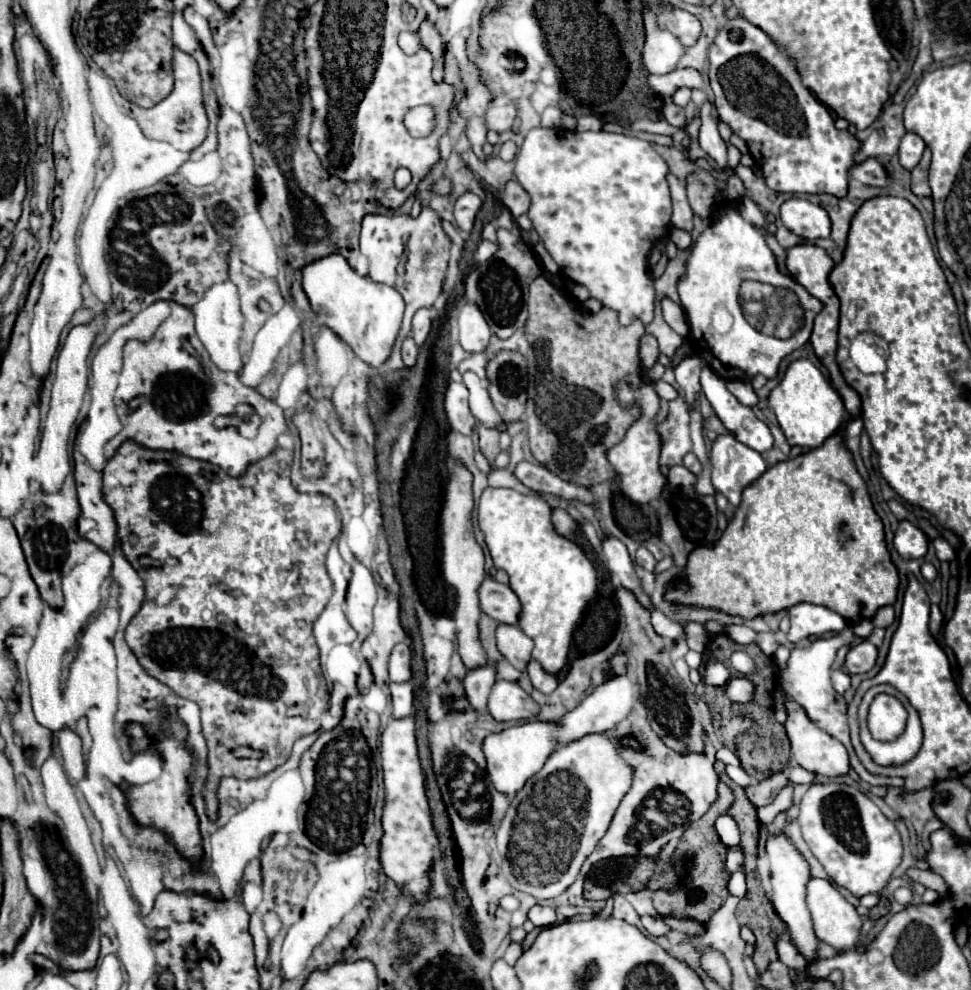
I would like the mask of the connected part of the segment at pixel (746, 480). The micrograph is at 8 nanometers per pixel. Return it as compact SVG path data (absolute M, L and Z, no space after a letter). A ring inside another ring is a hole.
M728 434L718 436L712 444L710 462L714 488L724 494L734 508L740 506L742 490L768 468L760 452L752 452L752 448L736 444L736 440L732 440Z

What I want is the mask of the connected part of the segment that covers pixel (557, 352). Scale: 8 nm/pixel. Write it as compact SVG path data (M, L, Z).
M544 276L536 278L530 284L528 310L530 316L526 322L526 338L530 342L530 348L526 352L528 358L526 424L532 456L566 482L582 486L594 486L606 482L610 480L610 462L606 458L608 450L624 438L628 424L632 424L632 420L640 416L638 408L624 410L618 404L614 396L614 384L620 380L636 380L640 370L638 340L646 332L644 324L640 320L634 320L630 326L620 326L616 312L612 312L610 308L602 308L596 314L582 314L576 310L576 304L570 298L564 298L560 290L554 288Z

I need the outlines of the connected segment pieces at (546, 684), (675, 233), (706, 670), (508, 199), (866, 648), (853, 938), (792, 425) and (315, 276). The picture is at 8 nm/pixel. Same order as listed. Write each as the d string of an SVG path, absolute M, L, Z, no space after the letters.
M530 660L530 662L528 662L526 672L528 672L528 678L530 678L532 686L534 686L536 690L540 690L542 694L550 694L550 692L556 690L558 680L556 680L554 676L548 676L548 674L540 668L540 664L536 664L536 660Z
M672 228L672 230L670 230L670 240L672 240L678 248L688 248L688 246L692 244L690 232L680 230L680 228Z
M710 662L702 668L702 680L710 686L726 686L730 680L730 670L722 662Z
M510 180L510 182L506 184L504 200L502 200L502 202L504 202L504 206L512 212L514 218L518 218L520 214L528 212L528 204L530 204L528 194L524 192L524 188L520 188L520 184L514 182L514 180Z
M862 640L854 648L850 648L850 652L846 654L844 666L846 666L848 674L864 674L874 666L876 656L878 656L876 646L870 644L868 640Z
M812 878L808 882L806 902L808 902L808 910L812 914L814 932L822 942L830 944L838 952L846 952L846 950L852 950L856 946L858 936L860 936L860 928L862 928L862 918L858 916L856 908L834 888L834 884L830 880Z
M800 358L788 364L784 378L770 392L768 404L774 410L776 420L790 446L802 446L808 450L818 448L828 436L840 432L846 424L846 412L840 396L808 358Z
M330 254L308 264L304 268L302 286L314 312L322 316L324 324L332 328L366 364L372 368L386 364L404 314L404 300L394 288L372 282L368 276L358 276L340 254Z

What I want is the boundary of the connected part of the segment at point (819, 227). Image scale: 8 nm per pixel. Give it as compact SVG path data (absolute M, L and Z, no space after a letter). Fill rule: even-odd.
M804 198L786 200L780 208L780 216L784 226L802 238L816 240L828 236L828 228L830 228L828 212L824 212L824 208Z

